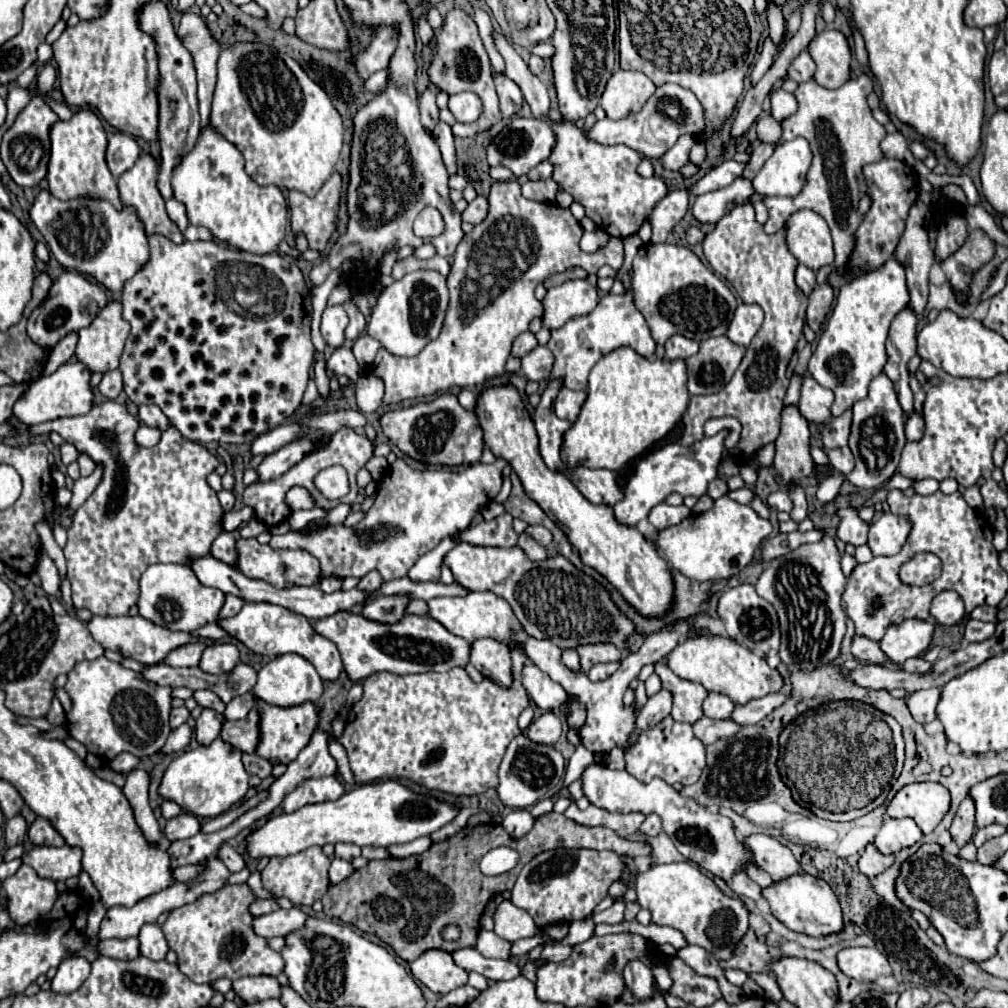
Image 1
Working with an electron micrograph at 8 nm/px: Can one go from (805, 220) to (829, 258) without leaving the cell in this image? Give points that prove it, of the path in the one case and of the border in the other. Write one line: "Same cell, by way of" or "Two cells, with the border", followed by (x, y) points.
Same cell, by way of (815, 245)

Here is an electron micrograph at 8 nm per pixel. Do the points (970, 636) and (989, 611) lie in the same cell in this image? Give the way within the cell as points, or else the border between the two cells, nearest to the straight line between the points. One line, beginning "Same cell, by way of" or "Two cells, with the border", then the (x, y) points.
Two cells, with the border (970, 618), (973, 618), (974, 620), (984, 620), (985, 622), (996, 623)

